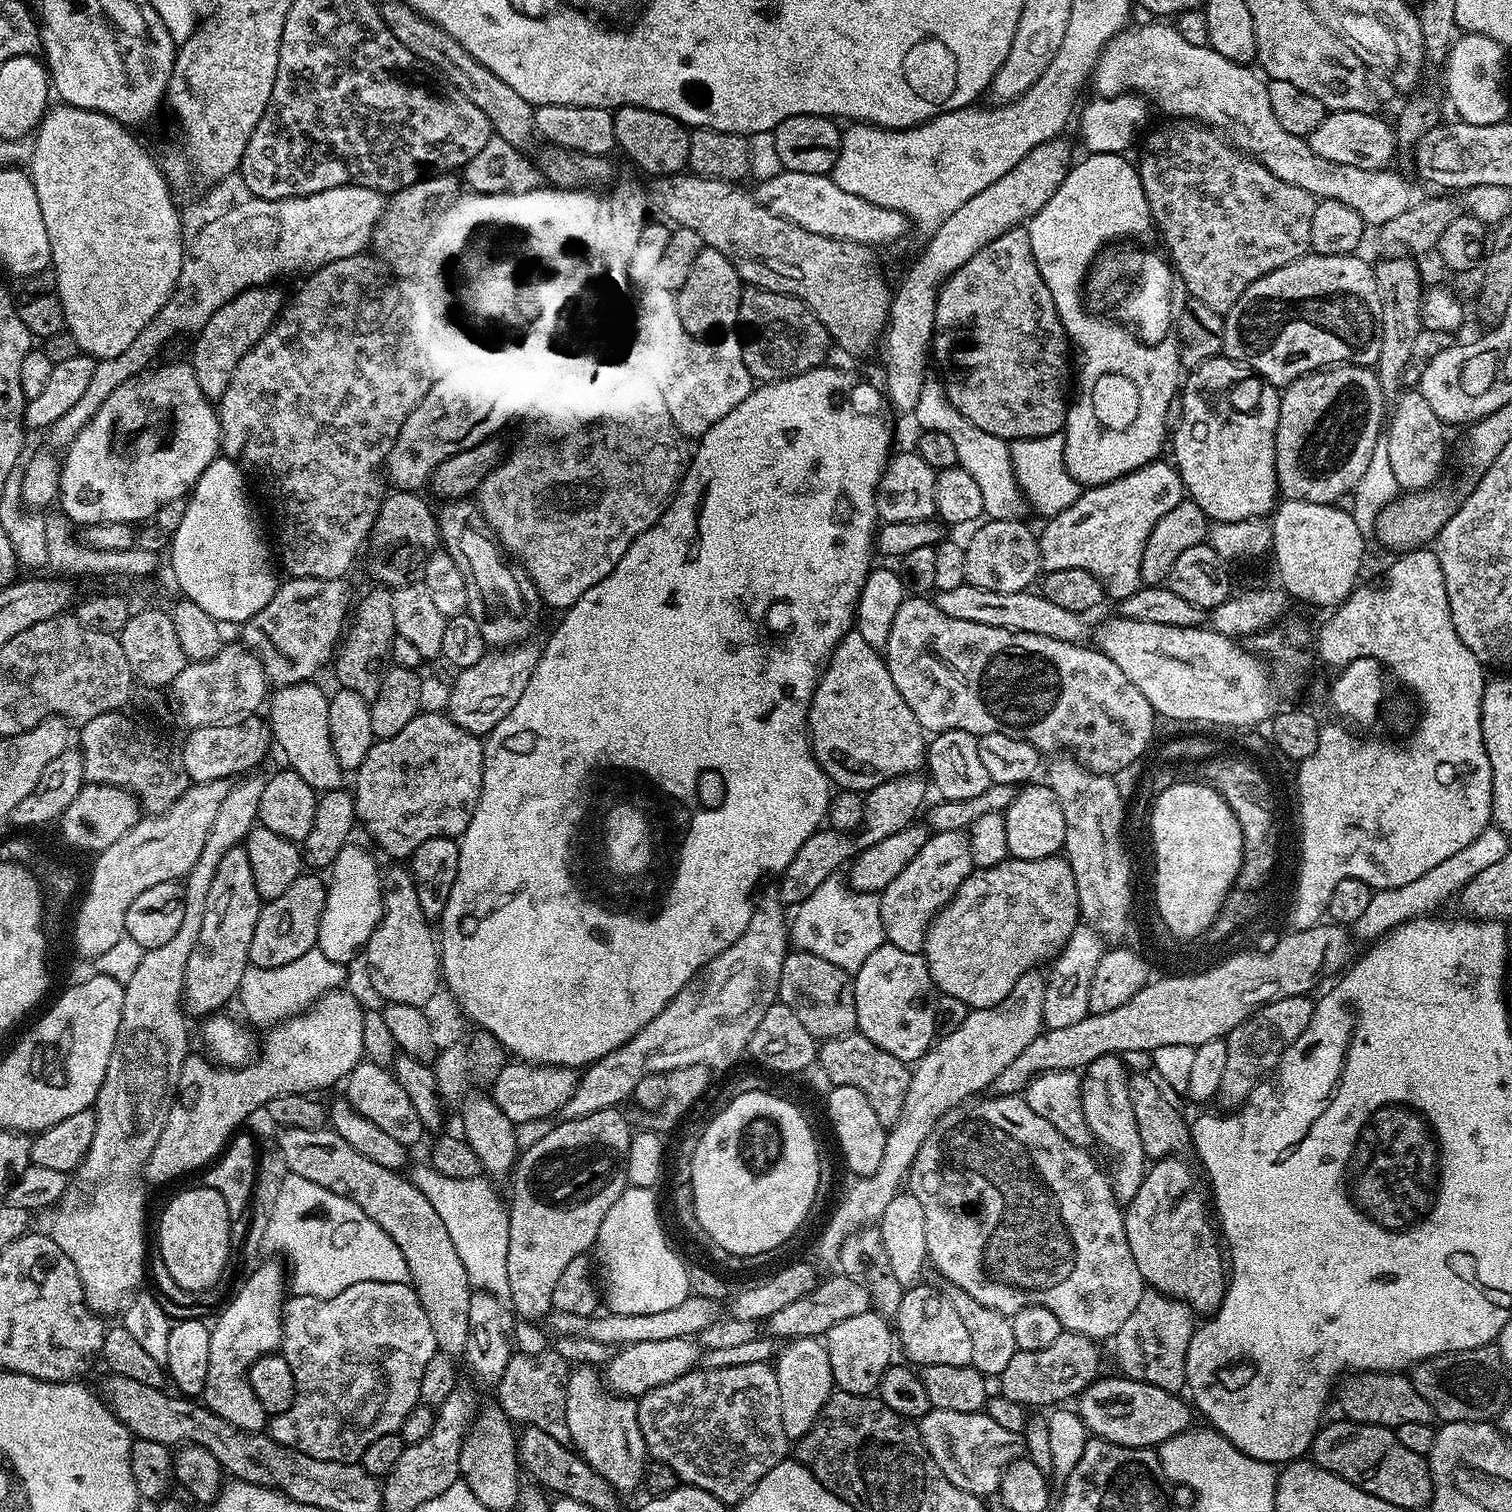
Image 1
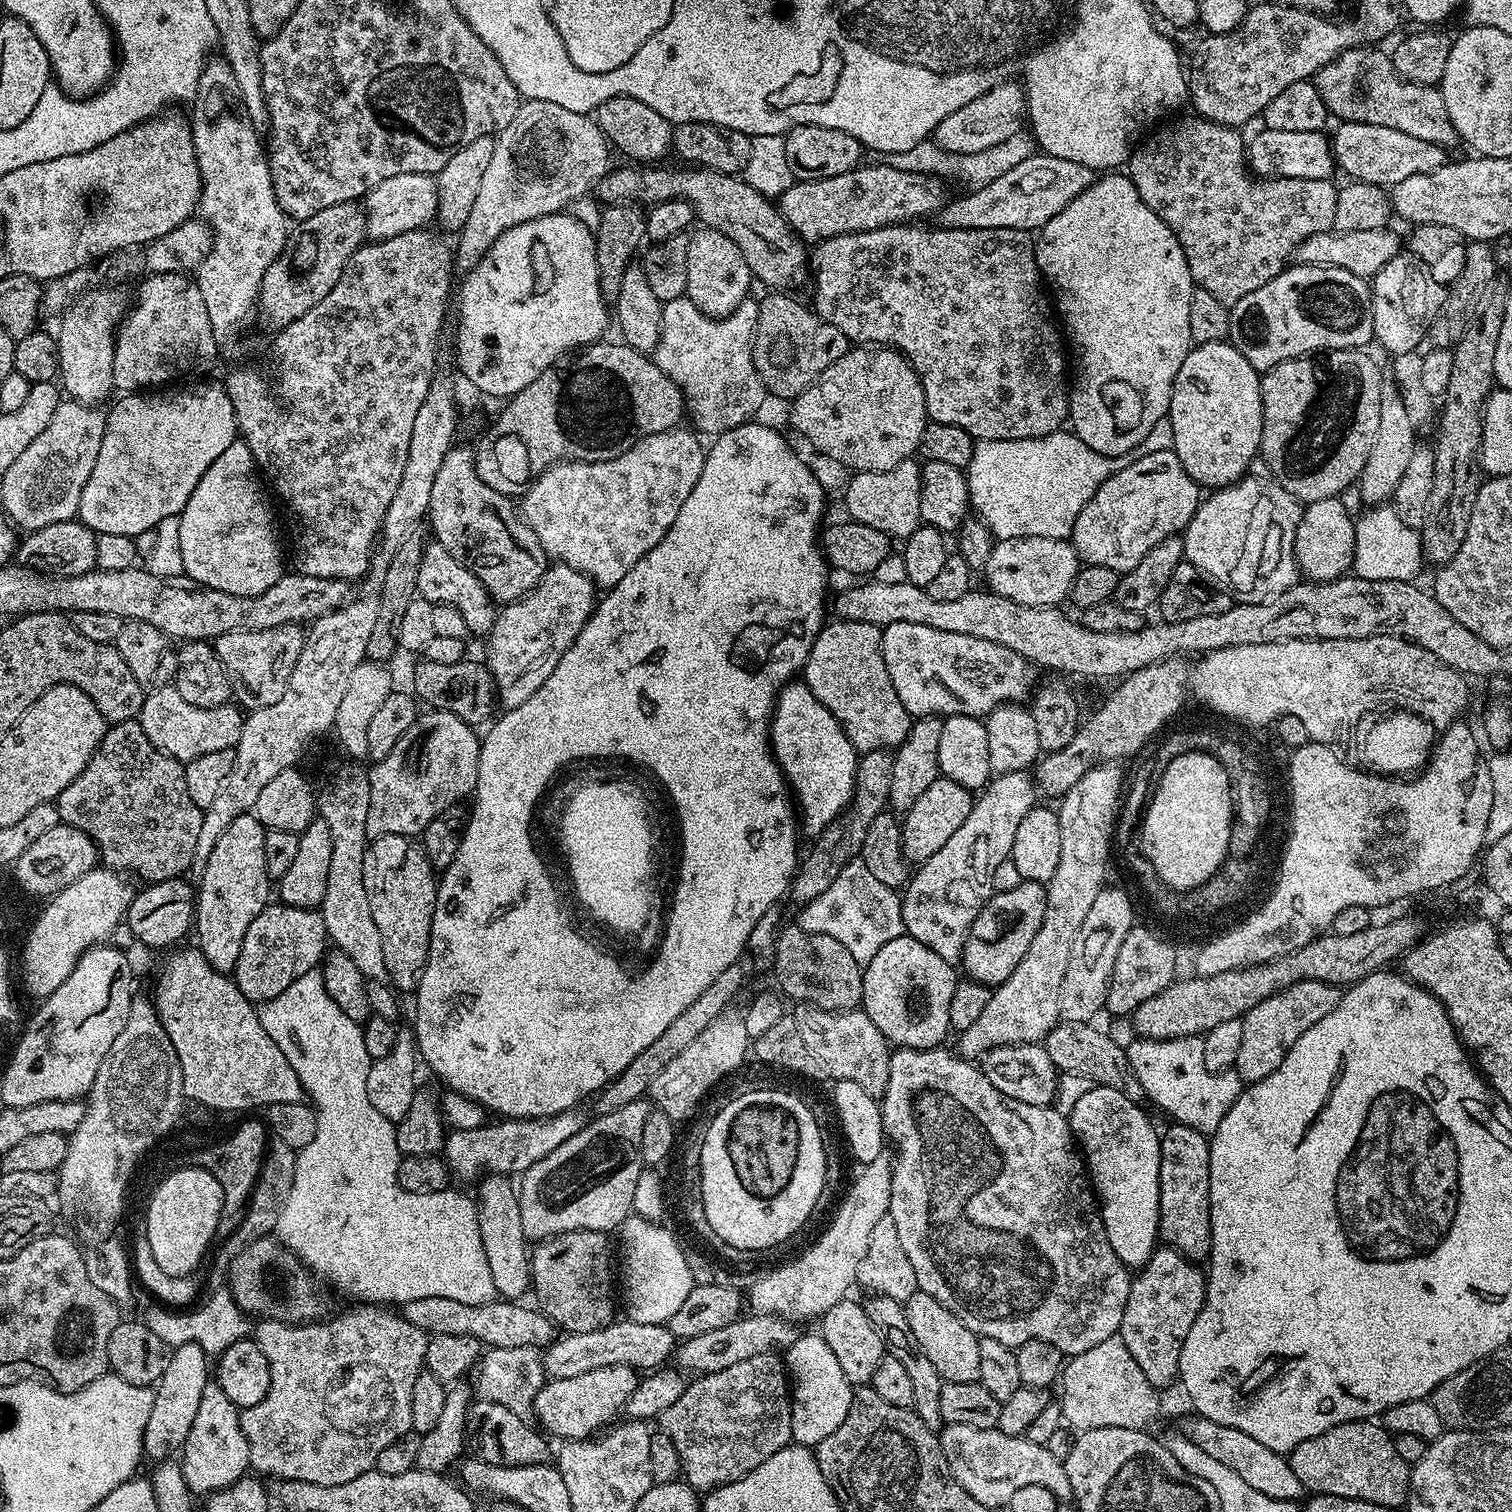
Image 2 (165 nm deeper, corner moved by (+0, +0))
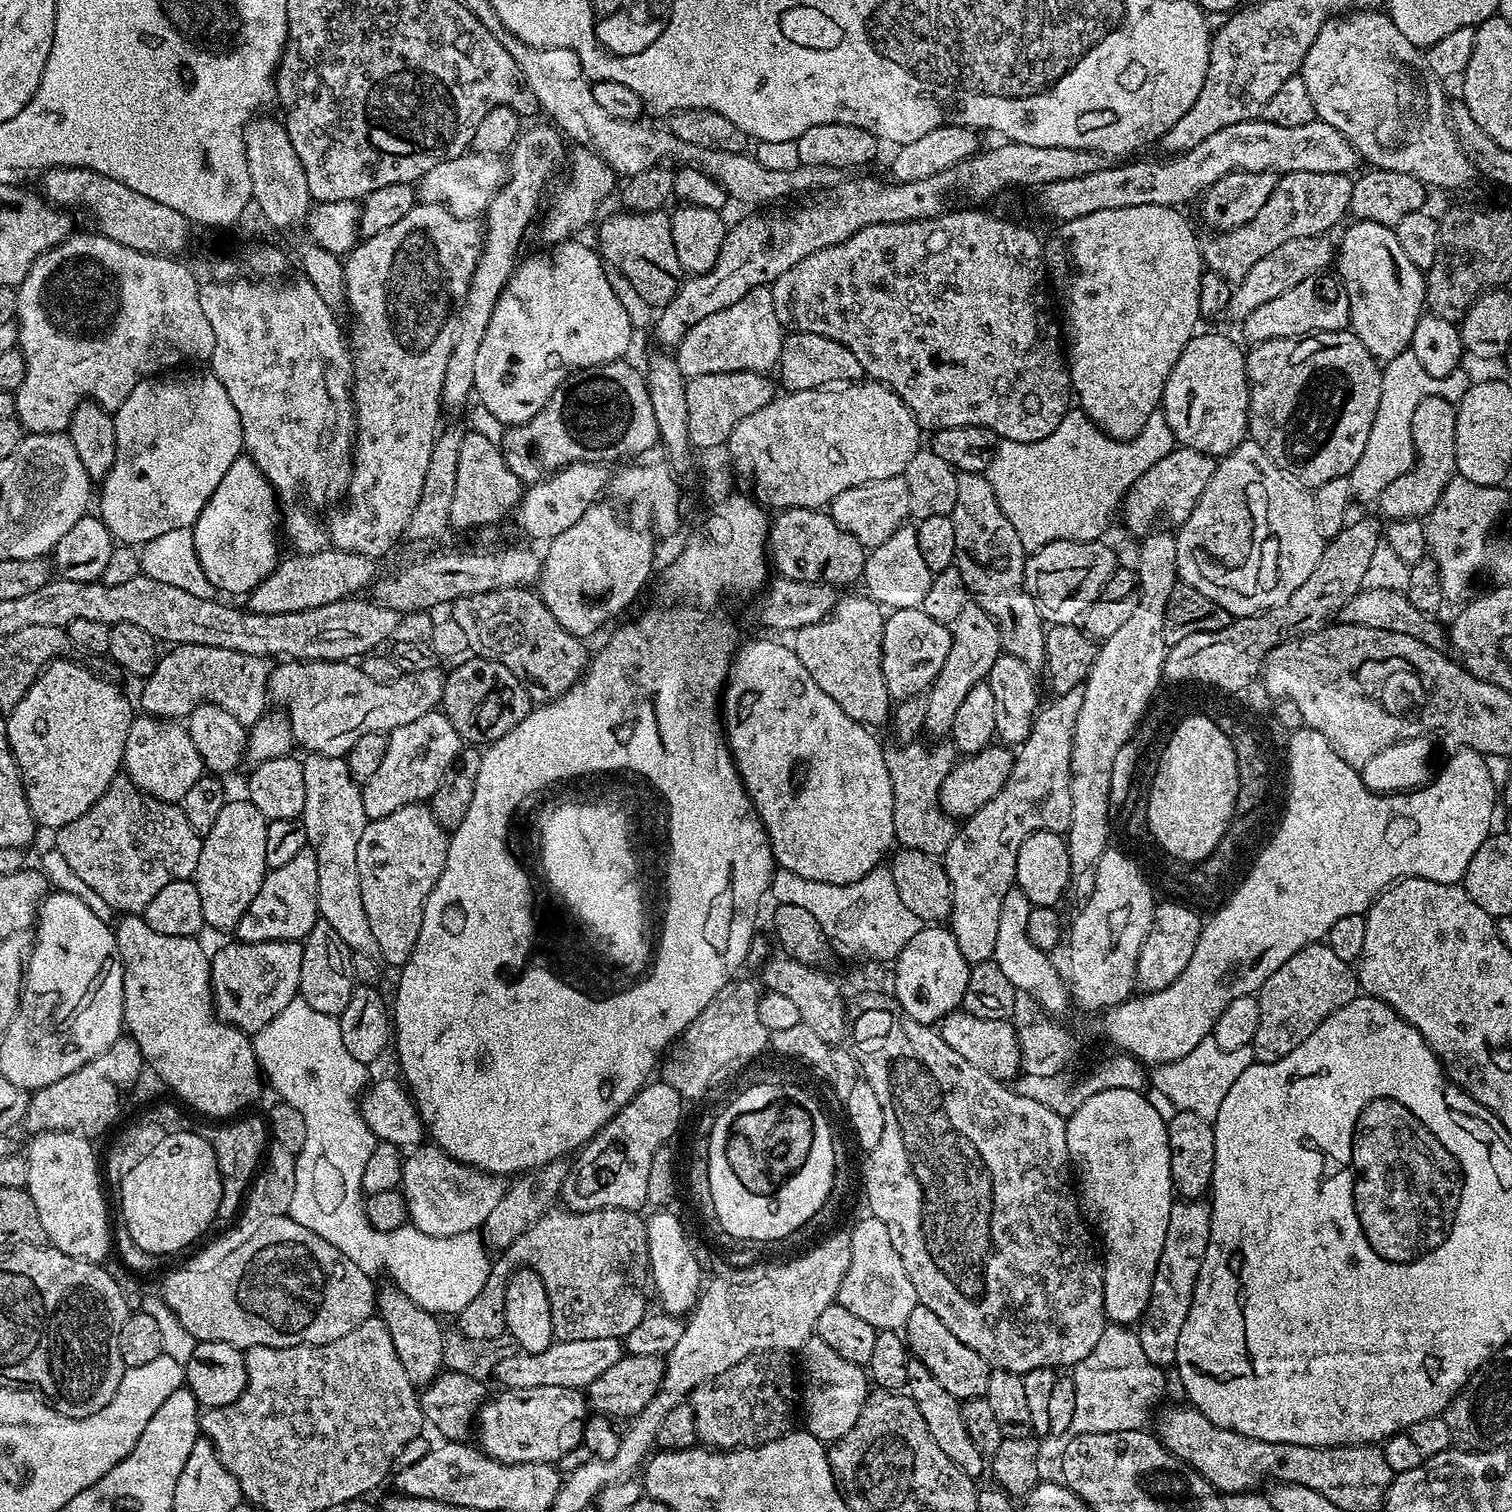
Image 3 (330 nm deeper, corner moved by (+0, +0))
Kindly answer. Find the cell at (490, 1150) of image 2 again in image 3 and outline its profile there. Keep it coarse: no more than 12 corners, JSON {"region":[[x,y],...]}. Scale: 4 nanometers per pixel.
{"region":[[431,1142],[403,1159],[409,1221],[431,1237],[481,1229],[503,1177]]}

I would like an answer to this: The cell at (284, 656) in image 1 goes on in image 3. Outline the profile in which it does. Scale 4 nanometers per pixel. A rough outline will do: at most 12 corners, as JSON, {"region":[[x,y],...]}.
{"region":[[178,644],[140,704],[183,721],[199,704],[251,726],[270,704],[265,657]]}

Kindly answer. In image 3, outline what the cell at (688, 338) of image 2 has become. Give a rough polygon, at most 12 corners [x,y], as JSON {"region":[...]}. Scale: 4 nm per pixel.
{"region":[[771,287],[702,318],[674,349],[685,378],[779,365]]}

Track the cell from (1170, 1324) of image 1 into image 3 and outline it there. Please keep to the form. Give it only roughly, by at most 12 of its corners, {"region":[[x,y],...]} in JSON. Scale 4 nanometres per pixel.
{"region":[[1177,1199],[1138,1321],[1142,1349],[1163,1370],[1210,1242],[1211,1203]]}

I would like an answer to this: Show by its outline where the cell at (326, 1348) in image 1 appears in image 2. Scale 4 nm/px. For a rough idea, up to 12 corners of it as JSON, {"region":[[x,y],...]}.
{"region":[[368,1302],[261,1319],[265,1477],[342,1486],[412,1431],[429,1333]]}

